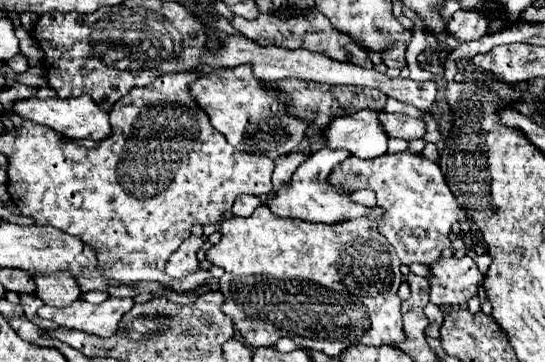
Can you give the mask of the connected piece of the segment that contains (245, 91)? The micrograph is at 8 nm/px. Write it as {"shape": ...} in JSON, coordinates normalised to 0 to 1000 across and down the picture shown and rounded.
{"shape":[[[461,180],[439,185],[380,185],[380,207],[361,218],[350,240],[354,268],[376,301],[387,345],[413,373],[413,384],[450,423],[479,423],[497,439],[534,423],[556,384],[567,351],[563,334],[530,318],[530,262],[512,246],[483,240],[483,224],[464,207]]]}

